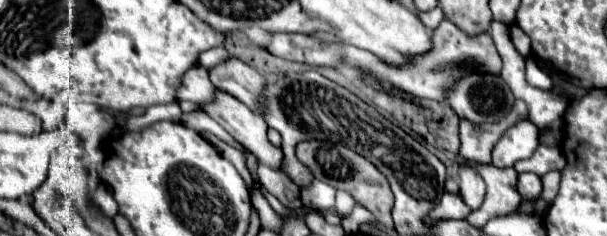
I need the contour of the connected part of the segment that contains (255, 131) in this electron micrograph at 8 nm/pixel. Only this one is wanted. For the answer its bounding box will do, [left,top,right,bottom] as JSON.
[200,90,282,170]

